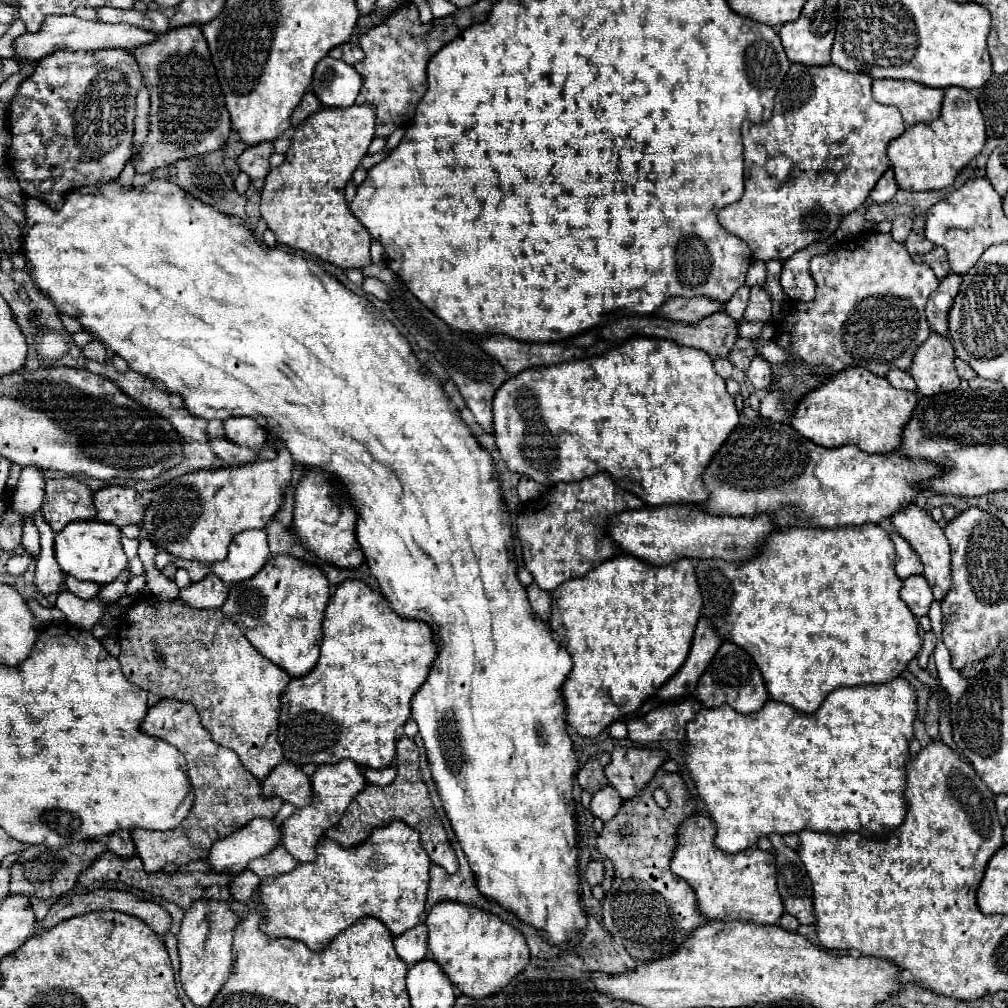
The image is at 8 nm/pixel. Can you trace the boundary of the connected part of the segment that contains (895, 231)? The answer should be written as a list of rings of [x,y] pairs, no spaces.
[[[896,216],[892,220],[892,236],[894,236],[894,240],[906,242],[906,236],[908,236],[908,232],[912,228],[912,222],[914,220],[910,216]]]

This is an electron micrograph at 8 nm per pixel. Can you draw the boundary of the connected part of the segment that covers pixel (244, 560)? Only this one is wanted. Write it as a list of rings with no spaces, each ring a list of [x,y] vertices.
[[[244,530],[244,532],[240,532],[240,534],[232,540],[232,544],[230,544],[230,548],[228,548],[228,556],[226,556],[224,560],[220,560],[220,562],[210,564],[197,560],[184,560],[182,558],[174,558],[174,556],[164,551],[157,553],[155,562],[159,570],[162,570],[168,564],[173,564],[176,568],[188,570],[193,582],[199,582],[206,574],[212,572],[212,574],[216,574],[222,582],[226,582],[226,584],[236,584],[236,582],[244,582],[244,580],[252,578],[252,576],[266,564],[268,558],[270,558],[270,550],[268,550],[268,544],[266,544],[266,530]]]

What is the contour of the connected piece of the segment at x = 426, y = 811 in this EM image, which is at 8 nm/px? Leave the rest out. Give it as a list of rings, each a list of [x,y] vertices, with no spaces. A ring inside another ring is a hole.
[[[402,736],[396,742],[396,782],[388,784],[386,788],[376,788],[376,786],[366,786],[364,792],[360,792],[353,802],[349,805],[344,815],[332,828],[326,830],[326,836],[334,842],[338,842],[344,848],[352,848],[360,842],[364,842],[370,832],[378,826],[384,826],[388,822],[392,822],[394,818],[406,822],[410,828],[418,830],[422,836],[422,848],[428,852],[432,864],[442,866],[446,872],[456,872],[458,870],[458,858],[446,838],[446,832],[442,828],[442,822],[438,820],[438,814],[430,802],[428,790],[422,782],[420,776],[420,768],[418,768],[418,748],[414,744],[414,740],[410,740],[408,736]]]

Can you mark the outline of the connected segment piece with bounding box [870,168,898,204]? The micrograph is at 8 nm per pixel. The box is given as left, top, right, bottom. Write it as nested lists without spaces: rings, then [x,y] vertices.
[[[888,168],[888,170],[884,172],[884,176],[882,176],[882,178],[876,182],[876,186],[872,188],[870,198],[872,198],[874,202],[878,202],[878,204],[884,204],[884,202],[890,202],[890,200],[894,198],[896,190],[898,190],[898,186],[896,186],[896,180],[894,180],[894,172]]]

